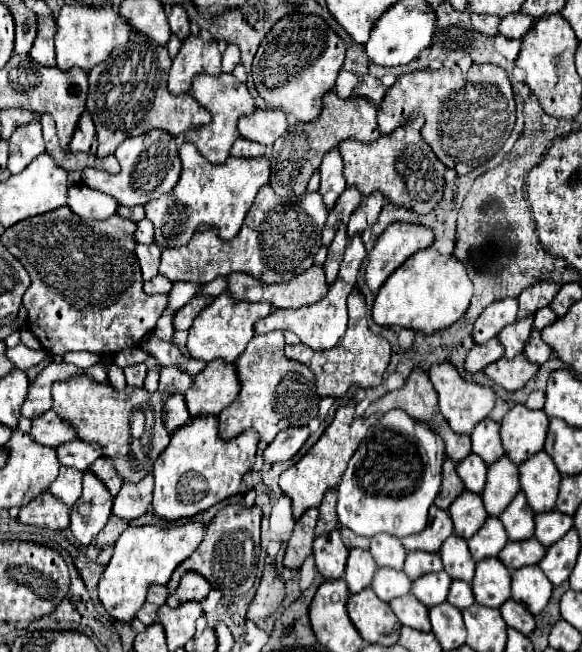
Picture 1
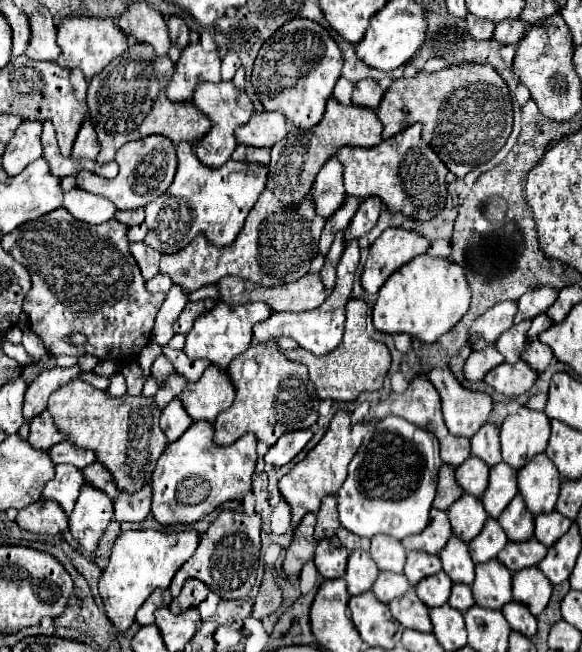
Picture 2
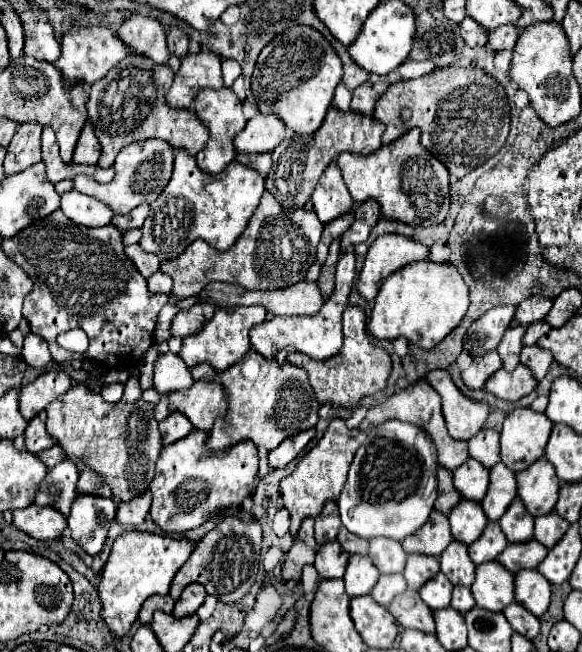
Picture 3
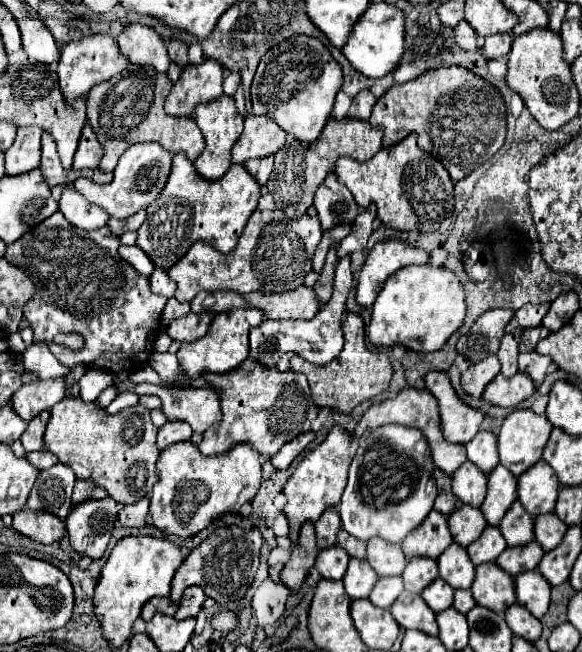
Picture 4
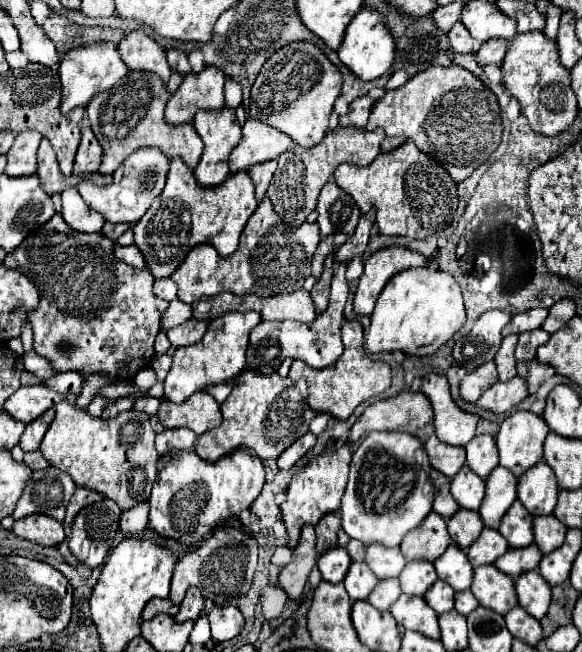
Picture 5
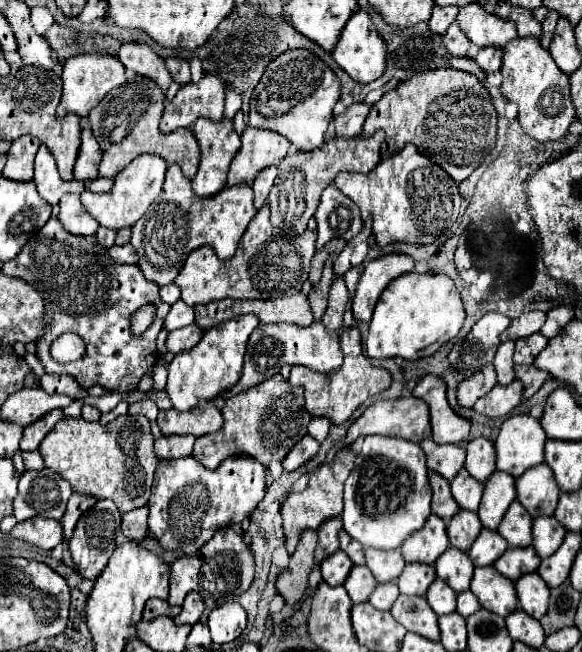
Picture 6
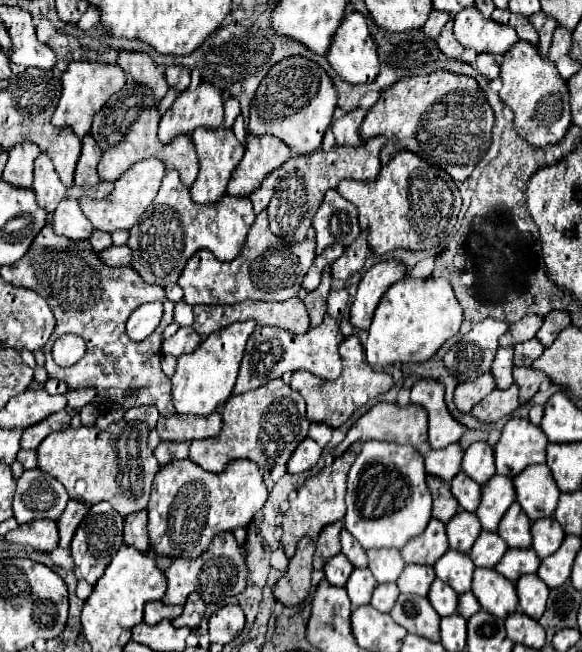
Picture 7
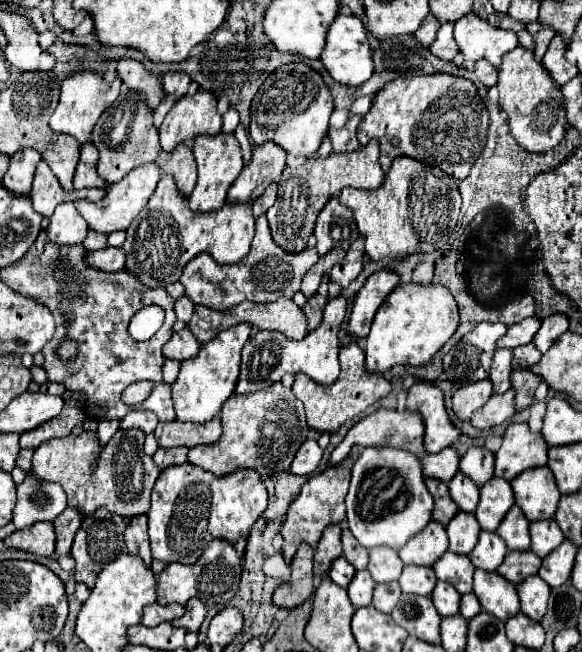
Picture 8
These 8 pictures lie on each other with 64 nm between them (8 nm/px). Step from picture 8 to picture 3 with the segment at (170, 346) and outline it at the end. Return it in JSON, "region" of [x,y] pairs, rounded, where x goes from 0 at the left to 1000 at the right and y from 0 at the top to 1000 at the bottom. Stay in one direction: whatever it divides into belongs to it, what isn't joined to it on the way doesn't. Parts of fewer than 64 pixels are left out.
{"region":[[[344,463],[344,466],[333,466],[323,475],[306,479],[302,488],[296,491],[296,515],[320,518],[320,515],[340,509],[347,503],[347,497],[368,482],[368,475],[371,475],[368,466]]]}

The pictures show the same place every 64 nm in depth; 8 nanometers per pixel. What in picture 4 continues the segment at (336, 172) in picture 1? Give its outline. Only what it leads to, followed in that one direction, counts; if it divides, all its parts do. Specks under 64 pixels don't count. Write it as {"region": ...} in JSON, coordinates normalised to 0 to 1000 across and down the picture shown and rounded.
{"region":[[[567,264],[564,273],[546,285],[540,298],[540,316],[546,322],[546,334],[553,340],[553,353],[570,350],[574,344],[608,340],[615,328],[612,307],[591,282],[584,282],[577,264]]]}

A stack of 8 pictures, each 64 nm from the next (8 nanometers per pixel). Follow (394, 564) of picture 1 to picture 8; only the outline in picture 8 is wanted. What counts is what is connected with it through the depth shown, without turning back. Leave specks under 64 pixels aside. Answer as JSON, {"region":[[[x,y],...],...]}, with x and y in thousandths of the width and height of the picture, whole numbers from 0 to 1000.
{"region":[[[636,840],[632,874],[646,893],[677,893],[687,887],[694,862],[677,840]]]}

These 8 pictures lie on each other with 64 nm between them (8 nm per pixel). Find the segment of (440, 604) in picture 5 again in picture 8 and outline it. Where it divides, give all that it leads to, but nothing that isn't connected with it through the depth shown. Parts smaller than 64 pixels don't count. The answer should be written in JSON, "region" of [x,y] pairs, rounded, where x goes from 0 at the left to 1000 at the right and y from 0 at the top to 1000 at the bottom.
{"region":[[[753,890],[739,917],[742,917],[742,923],[746,923],[746,929],[749,929],[756,945],[780,945],[780,942],[787,942],[790,911],[784,908],[784,902],[777,902],[777,896],[763,896],[763,893]]]}

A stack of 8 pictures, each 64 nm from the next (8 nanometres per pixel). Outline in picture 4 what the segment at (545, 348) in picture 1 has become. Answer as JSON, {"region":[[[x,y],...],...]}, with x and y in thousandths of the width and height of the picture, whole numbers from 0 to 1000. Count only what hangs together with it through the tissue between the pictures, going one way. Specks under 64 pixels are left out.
{"region":[[[918,537],[918,540],[900,540],[900,543],[893,543],[893,549],[890,549],[890,564],[893,564],[897,571],[904,571],[904,574],[918,583],[918,589],[921,589],[921,595],[924,595],[924,592],[931,589],[935,577],[938,577],[938,564],[945,561],[945,555],[948,555],[945,546],[931,546],[931,543],[924,543],[924,540]]]}

